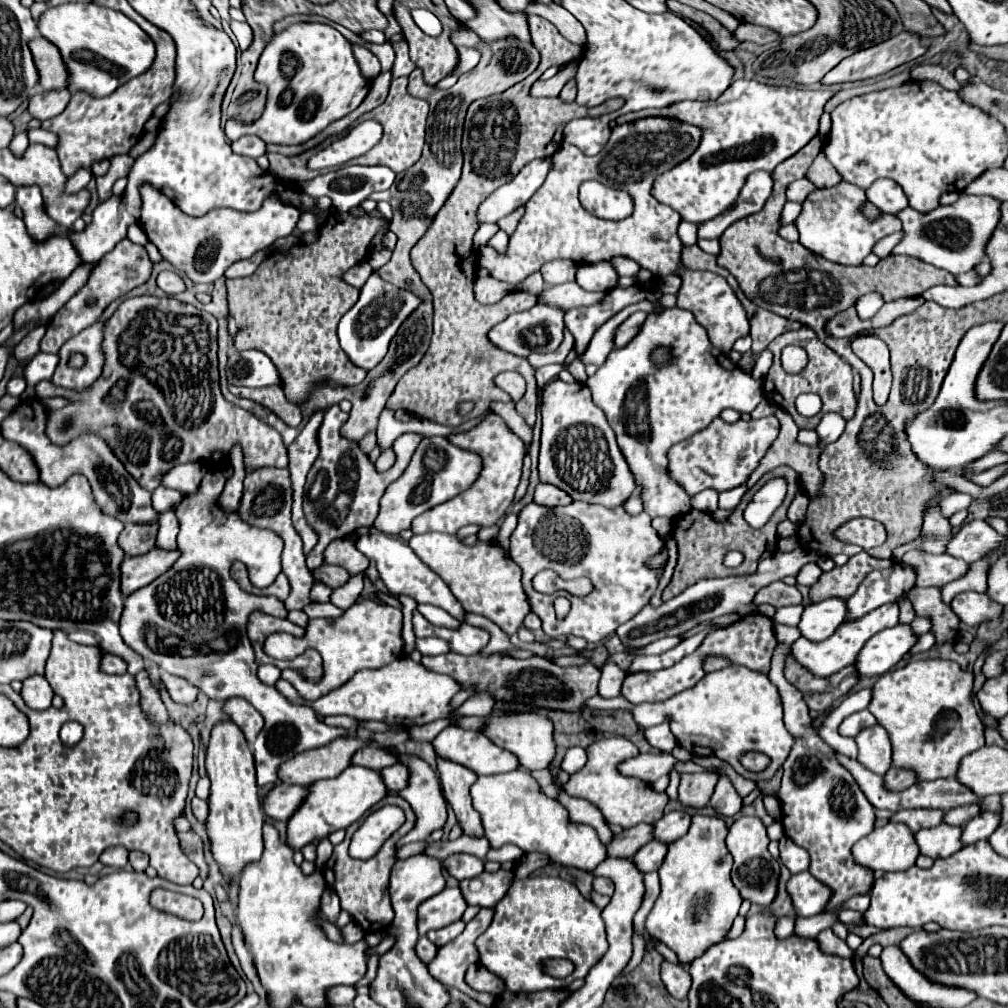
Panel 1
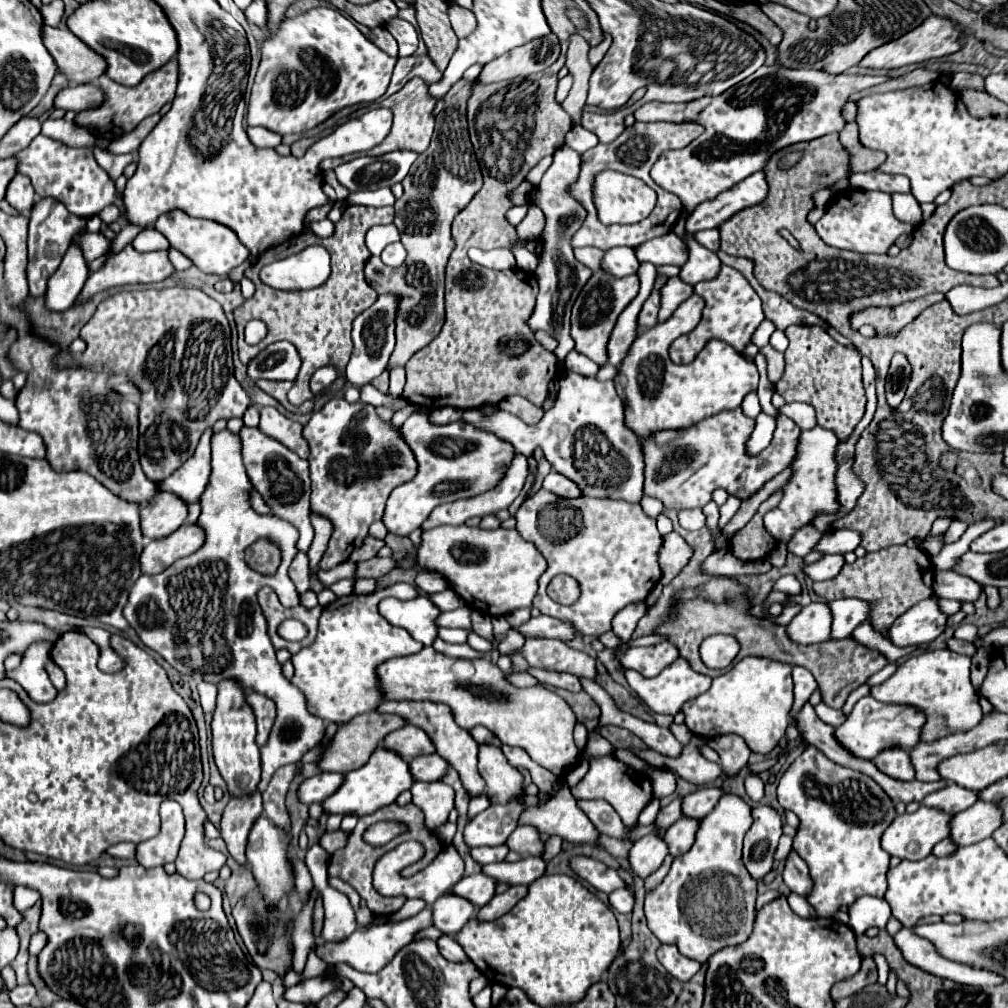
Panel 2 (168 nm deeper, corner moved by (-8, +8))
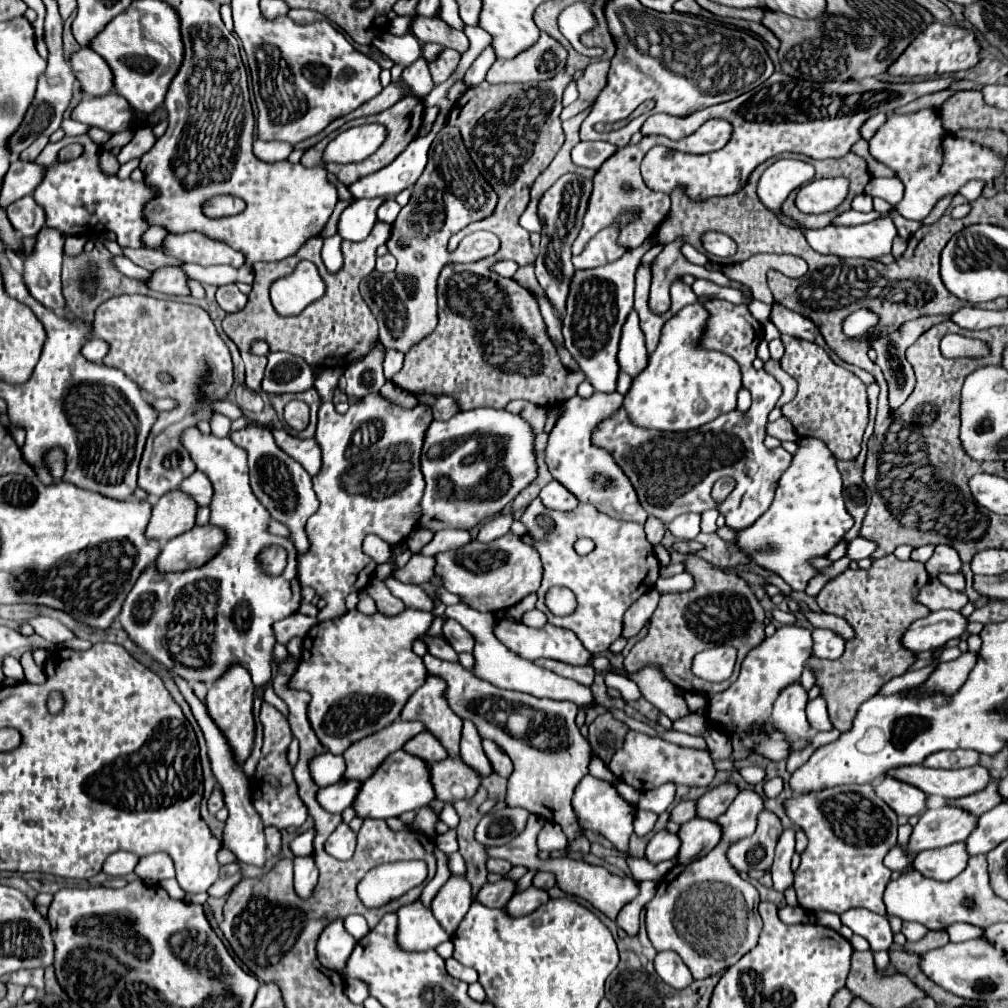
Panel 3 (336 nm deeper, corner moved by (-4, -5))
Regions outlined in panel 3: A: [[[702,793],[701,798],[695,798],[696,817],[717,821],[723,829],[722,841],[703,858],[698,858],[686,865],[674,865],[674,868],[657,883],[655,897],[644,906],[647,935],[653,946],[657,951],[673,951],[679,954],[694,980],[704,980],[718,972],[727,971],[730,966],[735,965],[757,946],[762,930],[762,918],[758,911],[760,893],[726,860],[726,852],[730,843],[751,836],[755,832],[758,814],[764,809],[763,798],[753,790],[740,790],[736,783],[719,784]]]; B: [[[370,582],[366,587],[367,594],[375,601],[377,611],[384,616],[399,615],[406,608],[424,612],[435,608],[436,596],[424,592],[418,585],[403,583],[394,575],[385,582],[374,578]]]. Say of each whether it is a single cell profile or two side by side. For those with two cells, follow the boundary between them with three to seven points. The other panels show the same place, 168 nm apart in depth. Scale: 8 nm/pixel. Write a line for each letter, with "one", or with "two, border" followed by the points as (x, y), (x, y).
A: two, border (740, 790), (724, 812), (715, 820)
B: two, border (383, 583), (394, 595), (406, 607)

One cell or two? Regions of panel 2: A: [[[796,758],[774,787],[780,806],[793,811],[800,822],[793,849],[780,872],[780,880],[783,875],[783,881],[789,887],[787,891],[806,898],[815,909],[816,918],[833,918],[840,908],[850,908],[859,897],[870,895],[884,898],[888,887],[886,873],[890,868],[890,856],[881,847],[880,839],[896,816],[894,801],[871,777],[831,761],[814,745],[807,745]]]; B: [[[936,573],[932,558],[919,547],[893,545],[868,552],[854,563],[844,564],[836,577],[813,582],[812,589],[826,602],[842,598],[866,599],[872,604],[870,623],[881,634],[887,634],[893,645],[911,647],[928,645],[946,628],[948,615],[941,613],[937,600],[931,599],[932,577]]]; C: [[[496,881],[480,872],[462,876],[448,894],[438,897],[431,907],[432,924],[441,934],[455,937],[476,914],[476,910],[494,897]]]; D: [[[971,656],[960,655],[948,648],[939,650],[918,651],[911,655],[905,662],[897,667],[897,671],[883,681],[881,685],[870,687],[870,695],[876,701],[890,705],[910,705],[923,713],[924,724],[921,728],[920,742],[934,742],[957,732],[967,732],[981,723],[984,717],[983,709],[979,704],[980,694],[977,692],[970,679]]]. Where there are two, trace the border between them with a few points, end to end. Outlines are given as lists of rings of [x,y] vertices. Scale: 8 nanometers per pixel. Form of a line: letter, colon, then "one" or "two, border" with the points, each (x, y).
A: two, border (792, 850), (807, 865), (813, 884), (806, 897)
B: two, border (929, 598), (923, 598), (913, 604), (888, 628), (887, 633)
C: two, border (448, 894), (451, 893), (465, 898), (476, 909)
D: one

